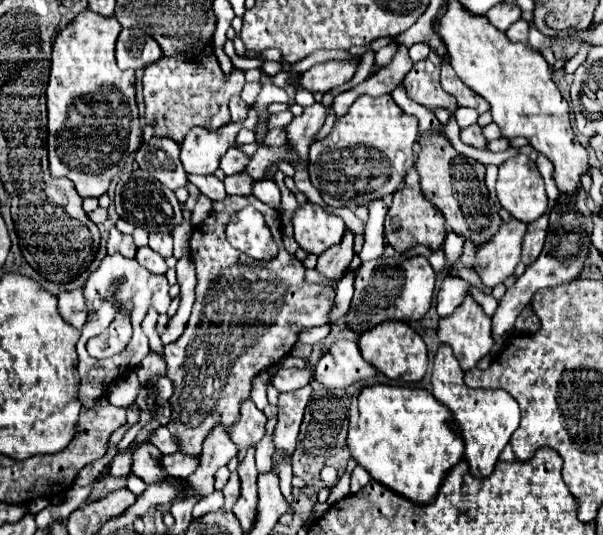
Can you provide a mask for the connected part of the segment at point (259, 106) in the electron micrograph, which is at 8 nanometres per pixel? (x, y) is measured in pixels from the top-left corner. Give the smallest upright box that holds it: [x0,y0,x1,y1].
[255,68,289,142]

